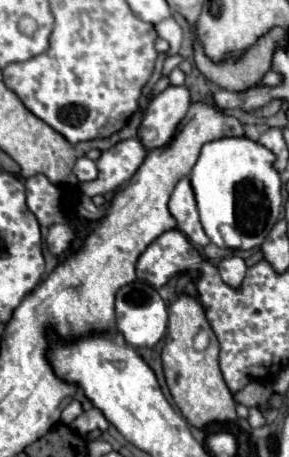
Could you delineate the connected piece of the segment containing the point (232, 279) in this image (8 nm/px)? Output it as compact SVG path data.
M228 256L218 264L218 270L228 286L240 286L246 274L246 262L240 256Z

